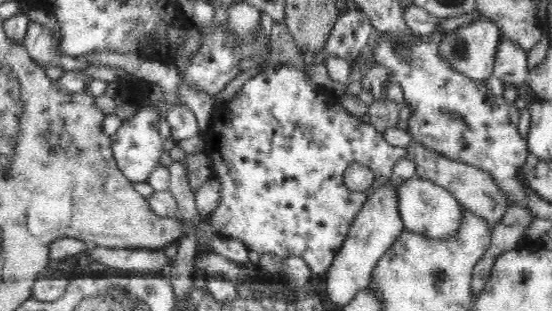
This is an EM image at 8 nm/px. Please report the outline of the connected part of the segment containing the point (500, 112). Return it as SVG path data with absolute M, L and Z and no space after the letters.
M378 33L371 44L373 57L377 64L383 65L391 71L389 79L383 83L383 90L386 91L390 82L397 82L402 87L404 102L411 110L411 117L407 119L407 133L412 140L435 150L443 156L463 163L487 170L493 178L493 182L499 186L499 190L505 192L507 198L515 200L515 205L528 209L526 201L525 180L518 177L520 169L525 165L528 154L526 141L519 134L520 111L513 105L508 105L502 95L493 96L485 86L484 81L468 78L458 71L455 71L447 60L439 56L437 41L434 39L421 39L413 34L413 41L409 43L409 49L392 47L390 39L384 33Z

